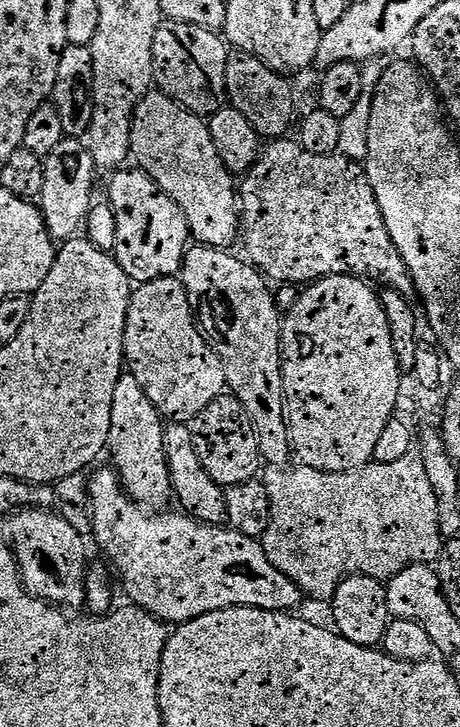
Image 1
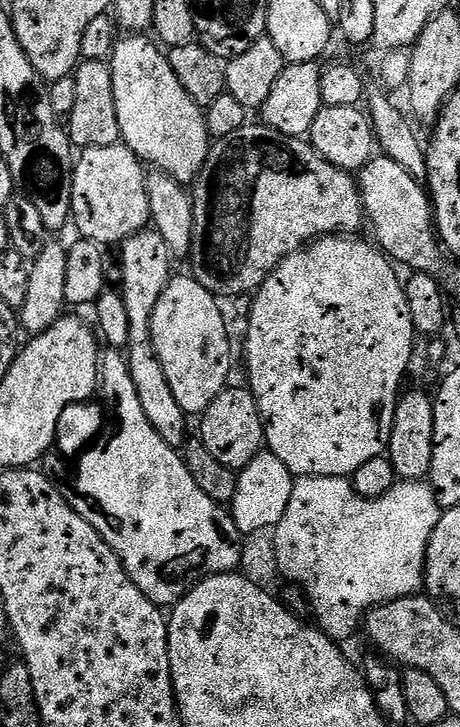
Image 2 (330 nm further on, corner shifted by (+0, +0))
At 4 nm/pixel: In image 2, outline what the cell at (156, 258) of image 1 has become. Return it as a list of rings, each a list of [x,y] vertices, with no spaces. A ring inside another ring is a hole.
[[[90,144],[75,157],[72,165],[72,211],[71,223],[81,237],[96,241],[101,246],[107,244],[119,245],[121,241],[133,232],[143,229],[149,223],[146,168],[139,156],[135,156],[128,145],[119,144]]]

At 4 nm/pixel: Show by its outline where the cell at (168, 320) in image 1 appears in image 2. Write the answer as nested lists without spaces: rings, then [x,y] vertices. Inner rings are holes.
[[[173,275],[152,310],[152,341],[156,357],[162,362],[166,382],[170,382],[170,390],[185,414],[204,413],[212,399],[224,391],[232,372],[228,324],[215,298],[213,289],[202,286],[195,276]]]

